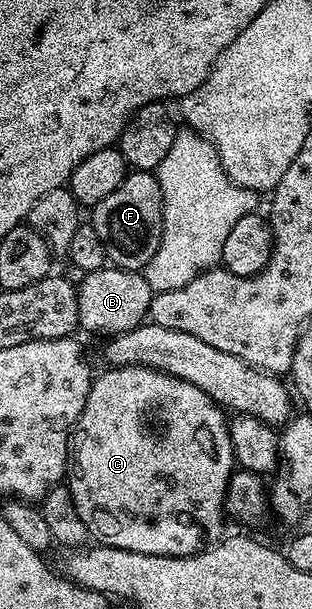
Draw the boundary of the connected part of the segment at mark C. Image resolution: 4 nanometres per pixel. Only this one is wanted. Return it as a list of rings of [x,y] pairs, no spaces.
[[[111,367],[103,376],[96,378],[89,389],[85,409],[74,425],[73,438],[69,444],[69,486],[71,496],[81,513],[81,521],[87,527],[88,536],[96,544],[117,549],[129,549],[133,553],[146,555],[198,555],[208,545],[214,544],[224,534],[223,499],[227,495],[227,486],[237,464],[231,448],[231,433],[224,408],[208,397],[197,385],[183,381],[152,367]]]

